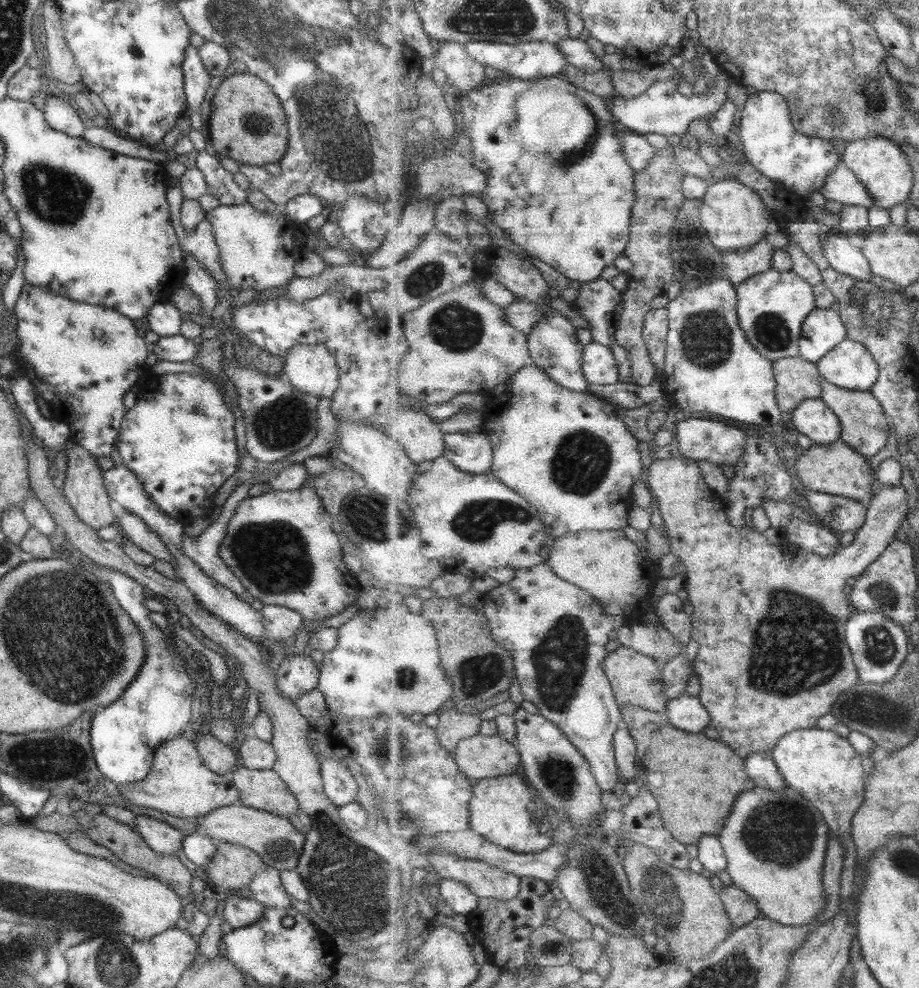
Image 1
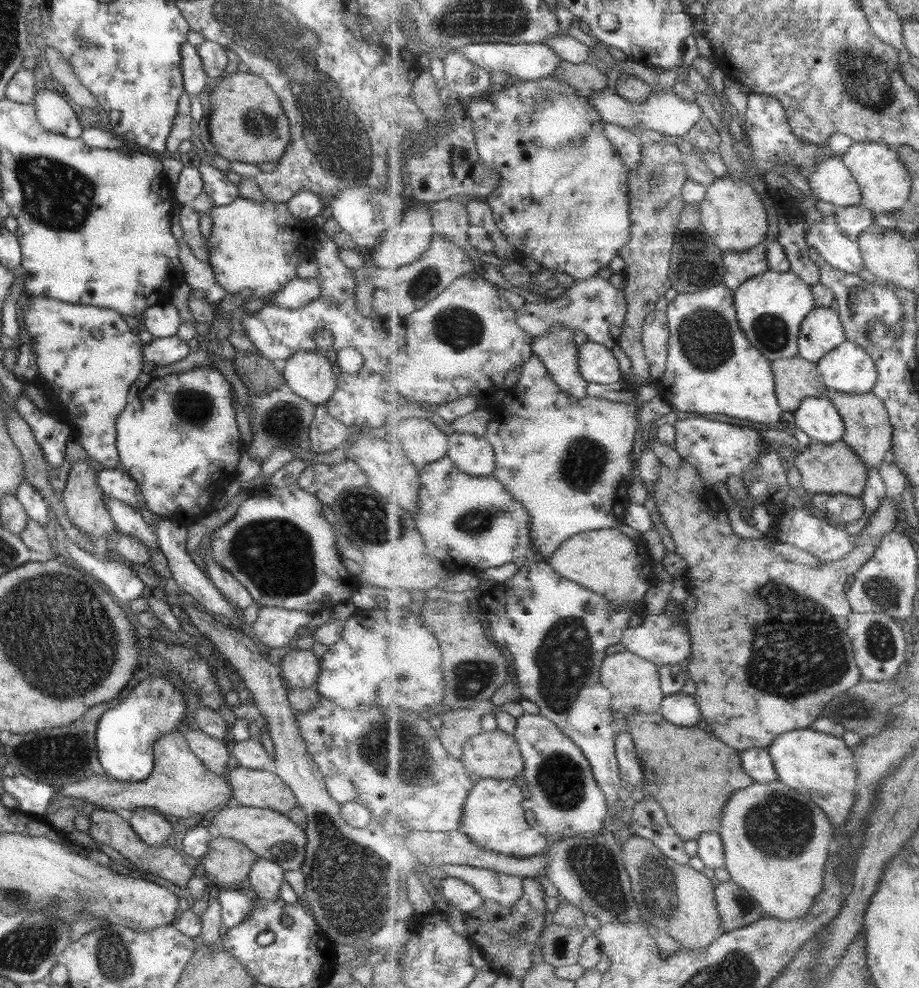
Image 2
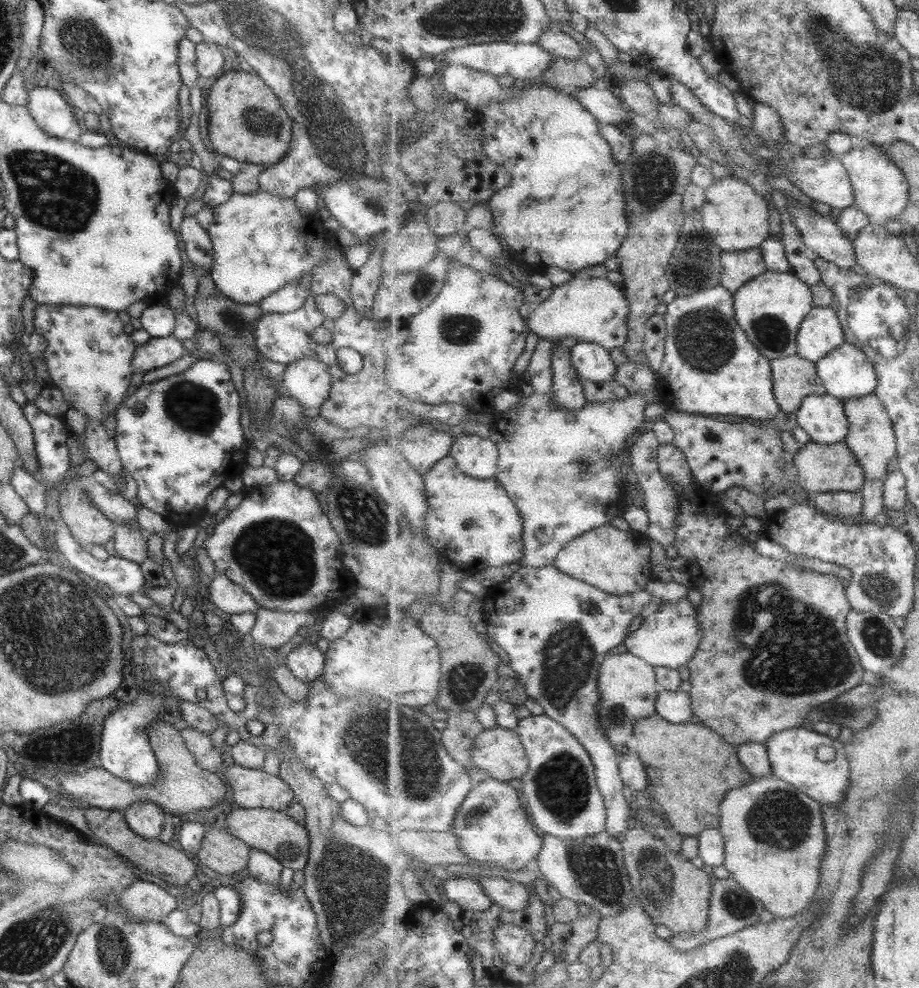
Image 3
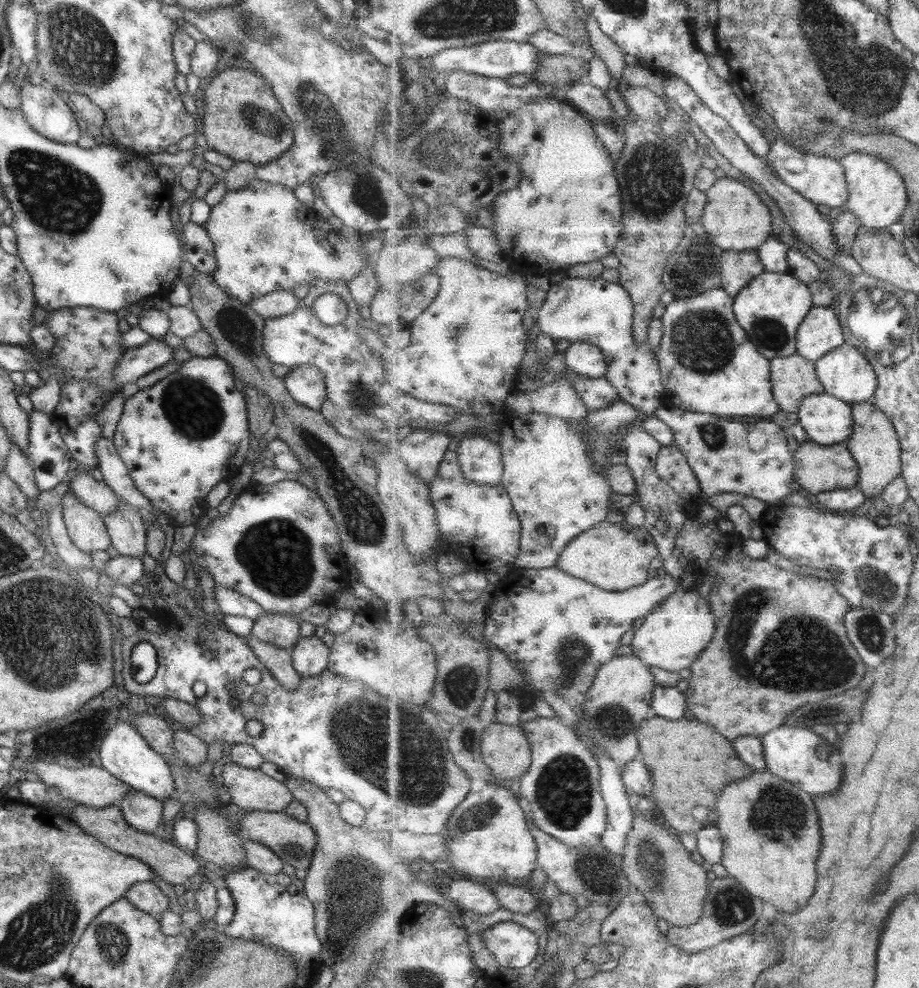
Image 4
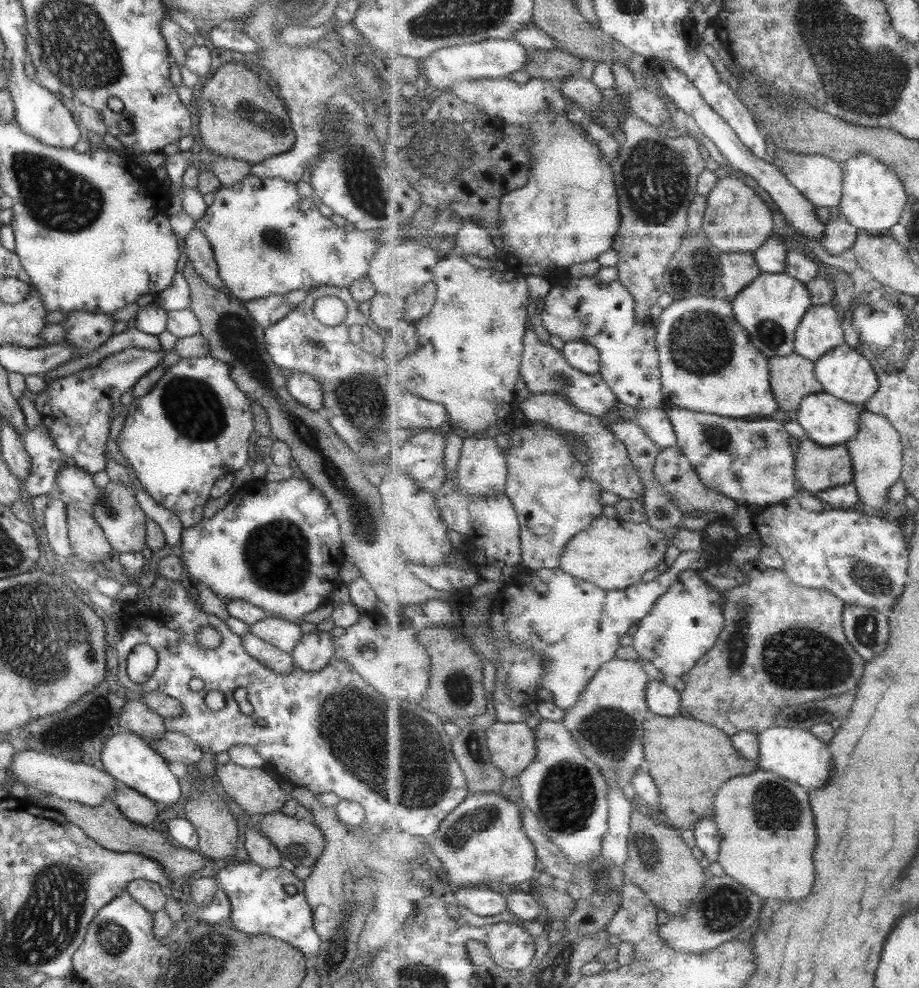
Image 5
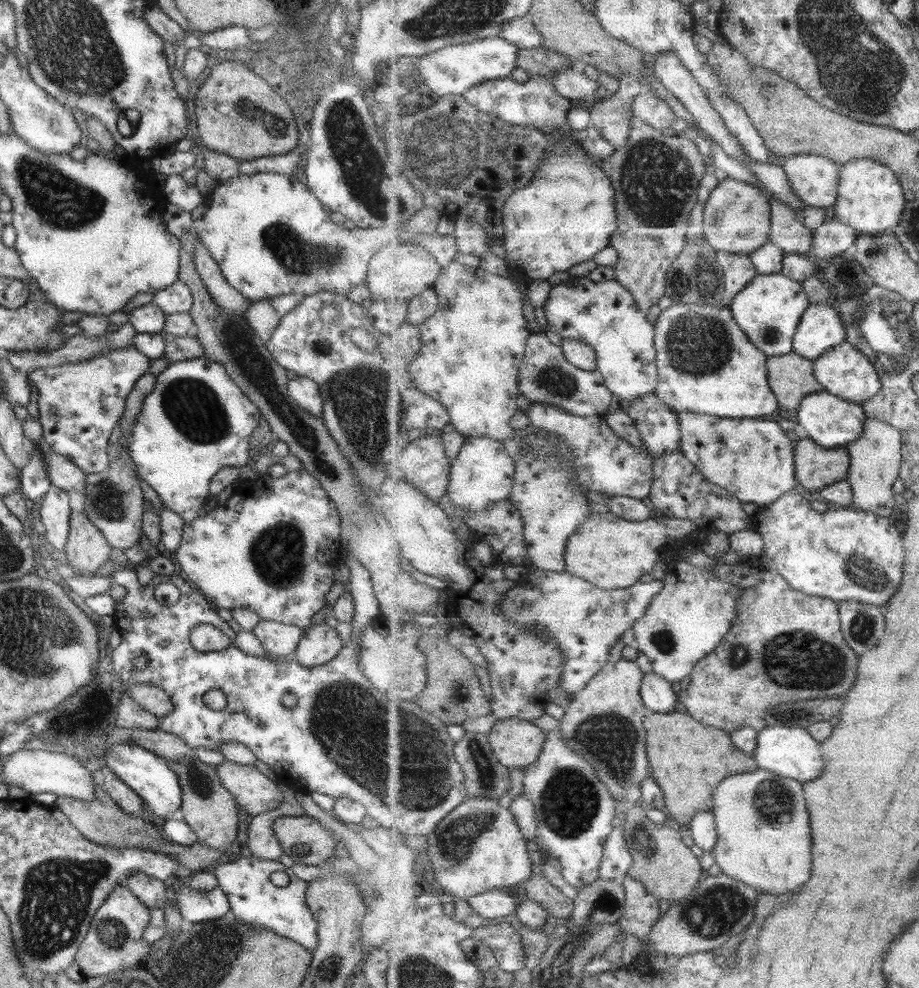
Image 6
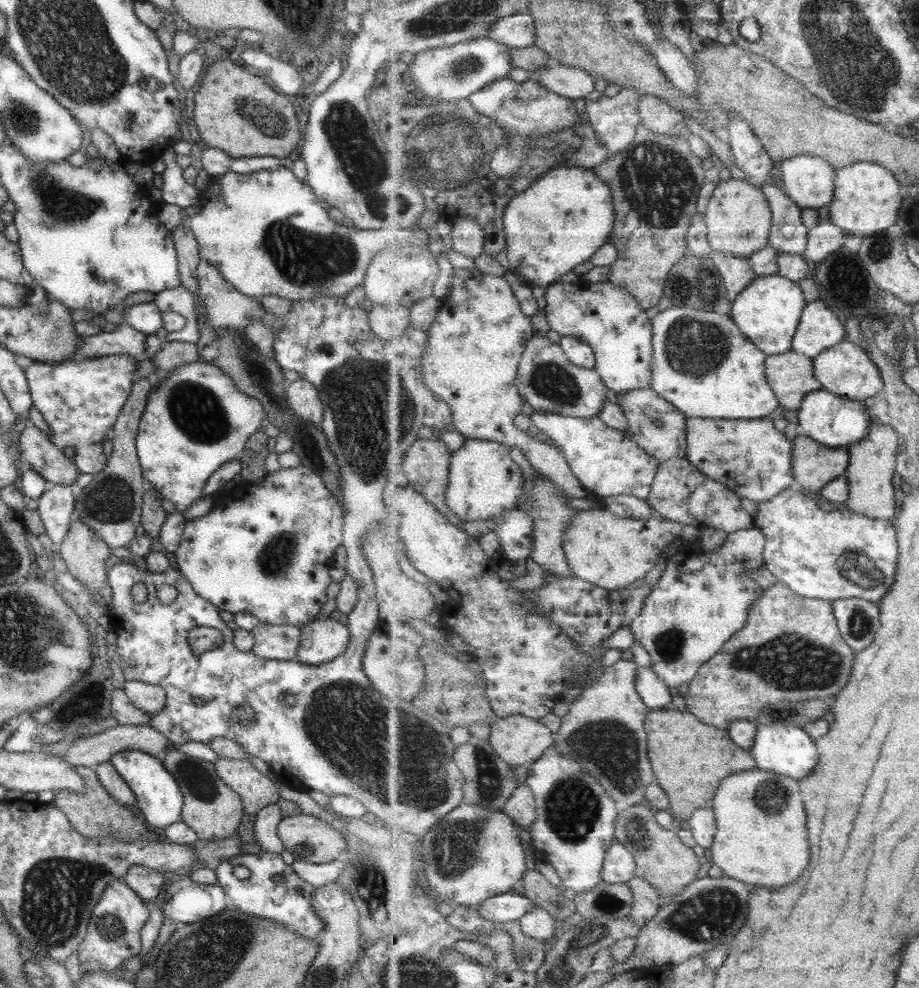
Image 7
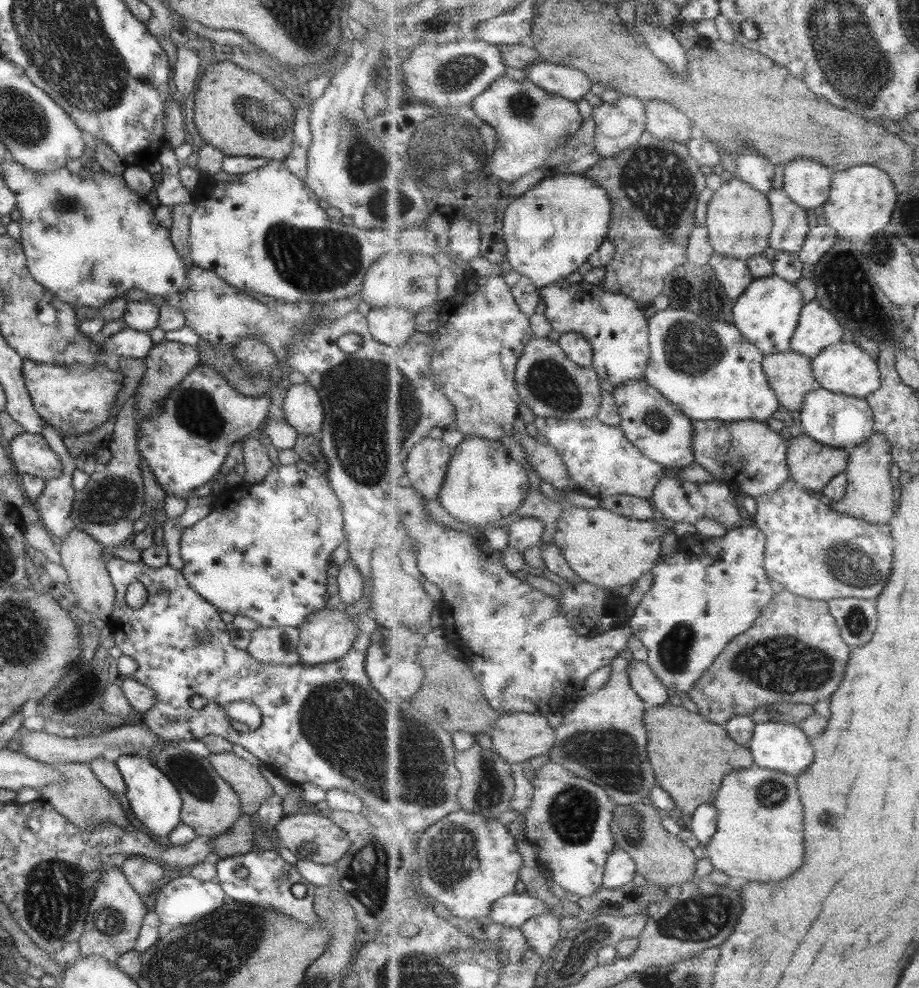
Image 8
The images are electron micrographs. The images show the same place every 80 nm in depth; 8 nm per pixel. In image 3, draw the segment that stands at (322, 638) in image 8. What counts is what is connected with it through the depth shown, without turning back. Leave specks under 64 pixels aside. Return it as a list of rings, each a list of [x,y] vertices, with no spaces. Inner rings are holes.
[[[298,644],[285,656],[285,667],[291,671],[296,680],[305,685],[311,684],[323,672],[323,656],[315,644]]]

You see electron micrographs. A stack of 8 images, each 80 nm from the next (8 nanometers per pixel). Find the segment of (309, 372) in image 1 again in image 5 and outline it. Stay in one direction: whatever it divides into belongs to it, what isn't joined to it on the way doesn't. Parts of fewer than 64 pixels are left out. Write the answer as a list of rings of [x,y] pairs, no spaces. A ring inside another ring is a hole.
[[[292,372],[286,377],[287,392],[308,410],[321,412],[323,393],[320,384],[304,372]]]

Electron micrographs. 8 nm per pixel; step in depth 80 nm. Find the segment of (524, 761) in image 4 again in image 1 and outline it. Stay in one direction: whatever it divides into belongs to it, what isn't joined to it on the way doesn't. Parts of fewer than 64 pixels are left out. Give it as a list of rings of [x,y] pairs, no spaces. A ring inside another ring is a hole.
[[[480,733],[464,738],[453,753],[459,768],[476,781],[522,771],[522,756],[517,744],[499,734],[485,736]]]

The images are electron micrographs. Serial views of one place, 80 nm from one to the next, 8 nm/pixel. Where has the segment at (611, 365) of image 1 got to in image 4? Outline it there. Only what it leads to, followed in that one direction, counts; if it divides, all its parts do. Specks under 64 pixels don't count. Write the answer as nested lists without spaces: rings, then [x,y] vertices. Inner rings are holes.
[[[575,342],[565,350],[568,367],[583,376],[603,378],[608,371],[608,361],[602,348],[588,342]]]

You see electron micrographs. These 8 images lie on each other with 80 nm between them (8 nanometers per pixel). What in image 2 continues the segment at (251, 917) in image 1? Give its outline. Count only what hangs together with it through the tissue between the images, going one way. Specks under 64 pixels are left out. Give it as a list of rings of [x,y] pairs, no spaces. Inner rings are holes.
[[[220,886],[213,887],[212,895],[220,904],[221,922],[227,928],[237,926],[248,918],[256,902],[238,890]]]

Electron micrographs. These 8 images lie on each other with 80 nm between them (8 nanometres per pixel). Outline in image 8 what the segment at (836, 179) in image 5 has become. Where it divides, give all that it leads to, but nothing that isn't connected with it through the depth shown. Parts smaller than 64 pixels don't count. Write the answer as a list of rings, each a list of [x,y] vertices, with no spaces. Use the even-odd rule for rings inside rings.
[[[792,160],[784,170],[784,192],[802,208],[813,210],[829,200],[833,174],[818,160]]]

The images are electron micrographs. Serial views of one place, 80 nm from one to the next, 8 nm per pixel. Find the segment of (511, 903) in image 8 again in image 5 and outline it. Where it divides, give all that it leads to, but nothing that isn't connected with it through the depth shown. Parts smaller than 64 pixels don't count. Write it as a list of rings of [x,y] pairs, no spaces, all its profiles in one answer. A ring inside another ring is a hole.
[[[459,887],[450,898],[458,906],[465,906],[484,917],[497,916],[508,910],[505,896],[489,887]]]

